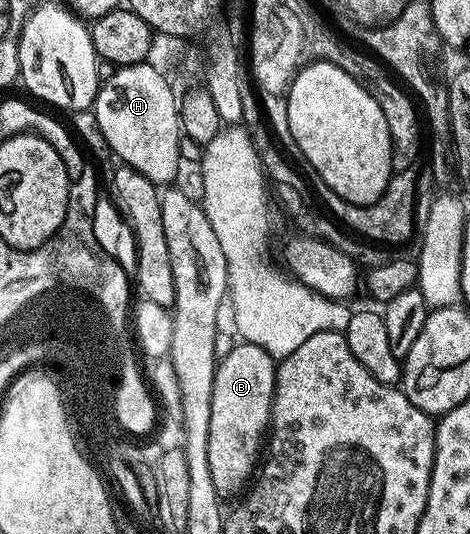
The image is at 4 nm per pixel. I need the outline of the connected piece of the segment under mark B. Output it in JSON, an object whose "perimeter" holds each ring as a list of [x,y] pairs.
{"perimeter":[[[240,341],[237,344],[225,355],[223,352],[216,364],[210,397],[210,425],[206,432],[210,477],[220,497],[238,495],[253,478],[258,467],[256,454],[262,451],[262,440],[270,421],[272,393],[276,387],[278,363],[274,356],[253,343]]]}

